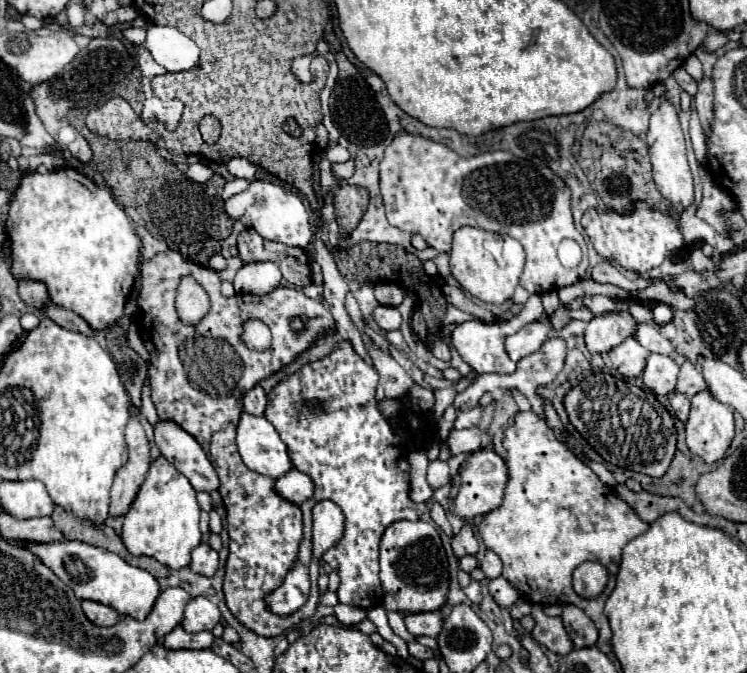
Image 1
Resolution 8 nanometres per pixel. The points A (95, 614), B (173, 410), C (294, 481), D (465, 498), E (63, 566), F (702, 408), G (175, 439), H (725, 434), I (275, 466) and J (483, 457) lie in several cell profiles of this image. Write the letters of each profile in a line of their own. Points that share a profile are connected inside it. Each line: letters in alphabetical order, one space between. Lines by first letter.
A
B
C
D J
E
F H
G
I

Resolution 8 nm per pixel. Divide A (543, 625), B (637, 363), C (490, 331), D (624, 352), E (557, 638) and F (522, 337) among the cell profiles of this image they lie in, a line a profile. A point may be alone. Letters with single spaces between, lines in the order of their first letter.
A E
B D
C
F

